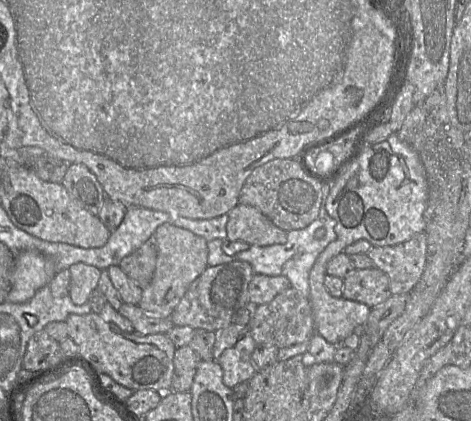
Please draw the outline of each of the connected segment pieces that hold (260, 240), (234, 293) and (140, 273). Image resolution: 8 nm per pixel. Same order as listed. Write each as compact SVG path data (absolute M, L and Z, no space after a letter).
M239 203L228 213L227 240L250 245L283 245L287 232L280 229L259 209Z
M237 259L217 266L208 266L189 286L173 310L170 321L174 326L189 326L195 330L213 332L228 327L240 308L250 306L248 287L254 274L250 263Z
M152 235L138 249L124 257L119 267L124 273L142 289L152 280L157 258L157 244Z

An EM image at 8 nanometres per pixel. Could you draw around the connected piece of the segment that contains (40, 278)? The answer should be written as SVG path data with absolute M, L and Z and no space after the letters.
M23 250L15 254L14 267L10 277L10 290L5 301L25 303L34 297L36 292L47 286L56 274L54 261L37 250Z

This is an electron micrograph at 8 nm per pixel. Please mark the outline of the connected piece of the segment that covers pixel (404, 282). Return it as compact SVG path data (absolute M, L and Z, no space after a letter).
M421 232L397 245L373 246L367 255L388 275L391 295L410 294L424 272L427 248L426 233Z

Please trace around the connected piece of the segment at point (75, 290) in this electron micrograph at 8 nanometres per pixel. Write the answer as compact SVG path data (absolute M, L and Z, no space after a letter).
M75 263L69 267L70 287L69 297L77 305L88 302L90 294L98 286L101 270L85 263Z

